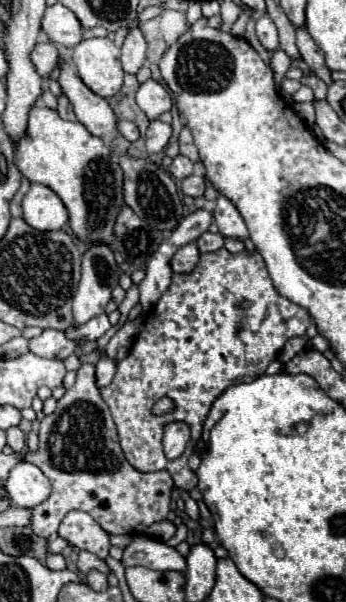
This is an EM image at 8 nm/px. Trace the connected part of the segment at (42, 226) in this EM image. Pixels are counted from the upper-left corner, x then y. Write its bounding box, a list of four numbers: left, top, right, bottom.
[22,184,68,232]

